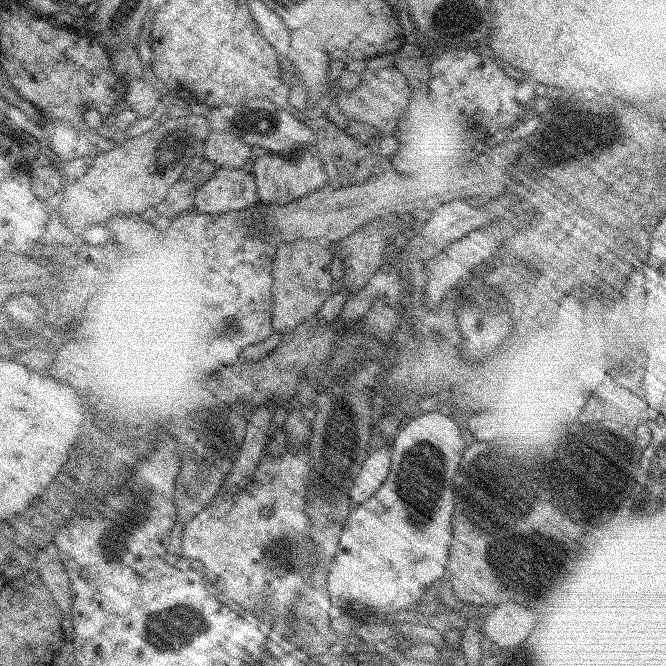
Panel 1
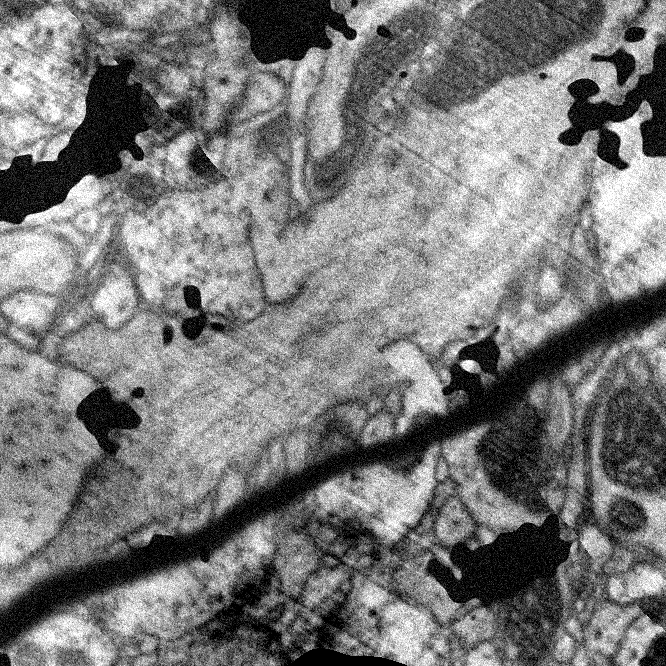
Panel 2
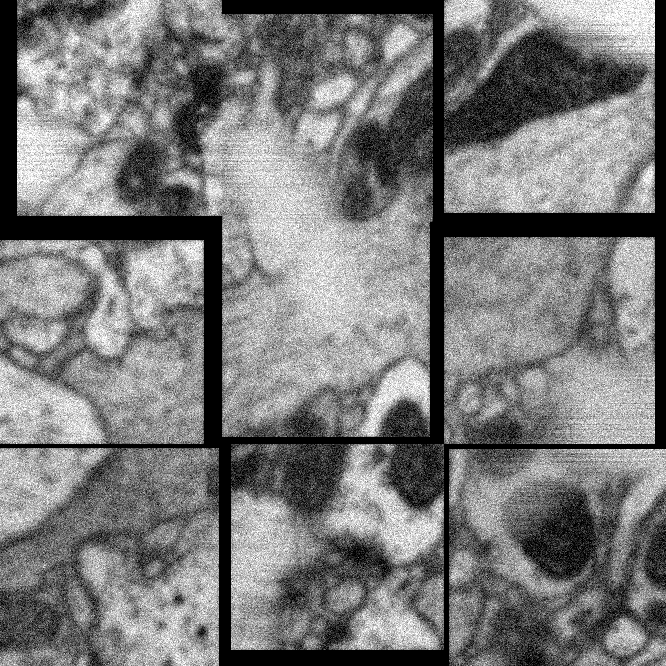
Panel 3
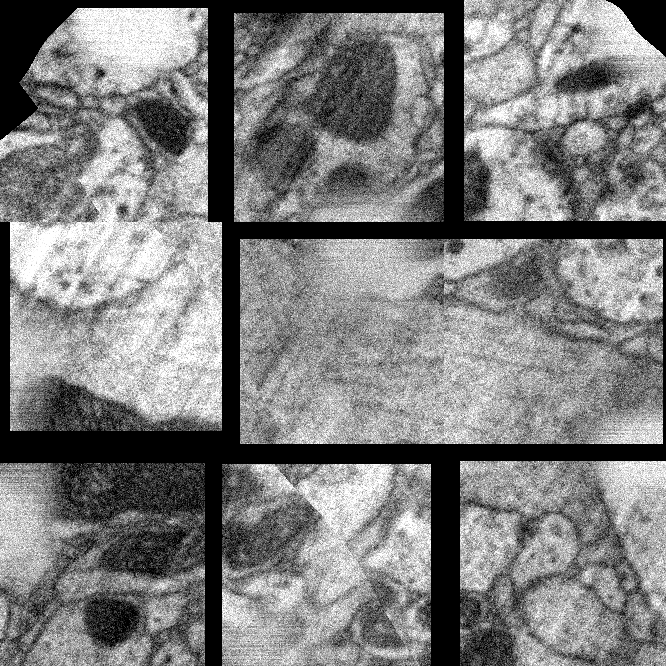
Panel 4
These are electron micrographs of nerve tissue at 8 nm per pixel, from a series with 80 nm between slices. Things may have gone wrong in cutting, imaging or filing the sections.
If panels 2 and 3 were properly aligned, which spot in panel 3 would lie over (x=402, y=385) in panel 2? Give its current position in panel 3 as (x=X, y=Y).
(x=382, y=368)

